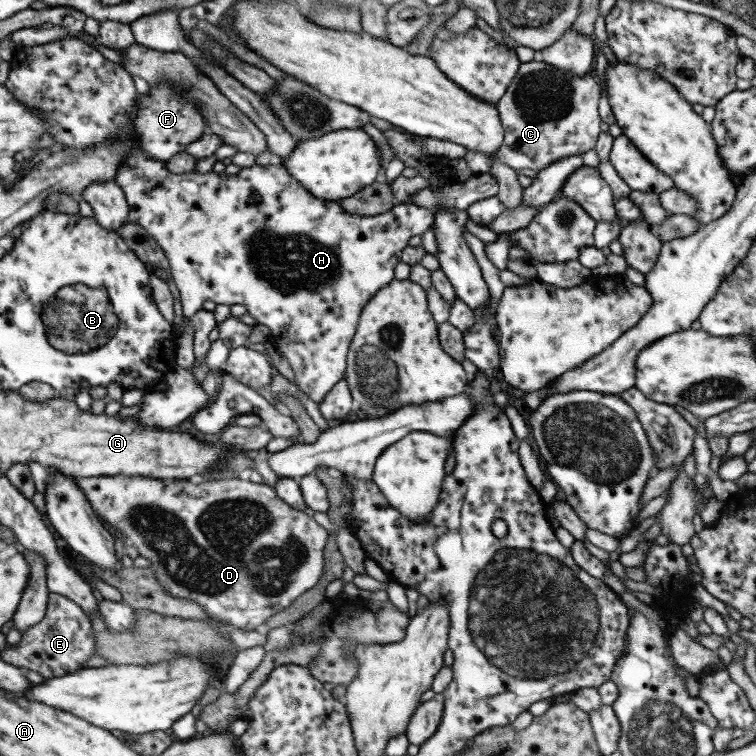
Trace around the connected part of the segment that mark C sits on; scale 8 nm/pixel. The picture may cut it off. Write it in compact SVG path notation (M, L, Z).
M543 60L521 63L518 73L496 105L504 127L504 139L496 153L497 158L515 171L524 168L539 171L554 164L556 160L582 157L588 150L595 150L597 140L603 135L602 120L598 112L601 93L602 87L594 73L579 78L567 71L560 71Z

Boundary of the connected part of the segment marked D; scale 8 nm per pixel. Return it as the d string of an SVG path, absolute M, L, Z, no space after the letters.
M95 476L90 478L80 477L78 486L82 488L94 512L98 513L103 522L114 528L116 534L126 540L138 550L139 556L150 561L151 570L155 571L156 579L163 584L165 592L175 598L186 598L204 607L210 619L226 622L232 627L256 631L263 629L263 623L274 614L291 606L302 594L312 591L320 582L325 573L325 549L328 542L328 531L314 521L314 517L304 511L294 509L288 503L278 498L276 491L266 484L254 483L240 478L222 478L222 480L209 480L203 482L188 479L160 479L144 478L144 476Z

